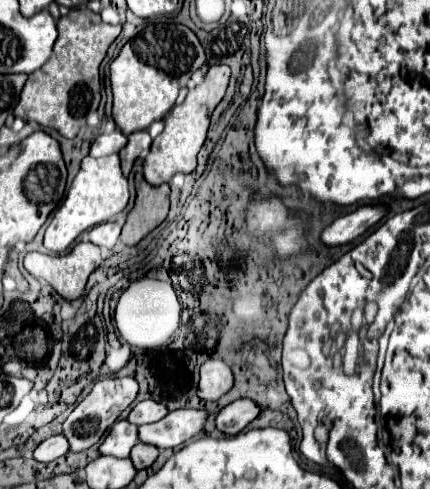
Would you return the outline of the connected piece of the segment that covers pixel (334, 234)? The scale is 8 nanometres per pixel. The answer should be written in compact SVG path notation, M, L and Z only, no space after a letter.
M383 204L359 206L355 212L349 212L349 214L337 218L329 228L325 228L325 232L321 234L321 240L327 246L347 244L347 242L359 238L361 234L365 234L381 218L385 218L387 212L389 212L389 208Z

